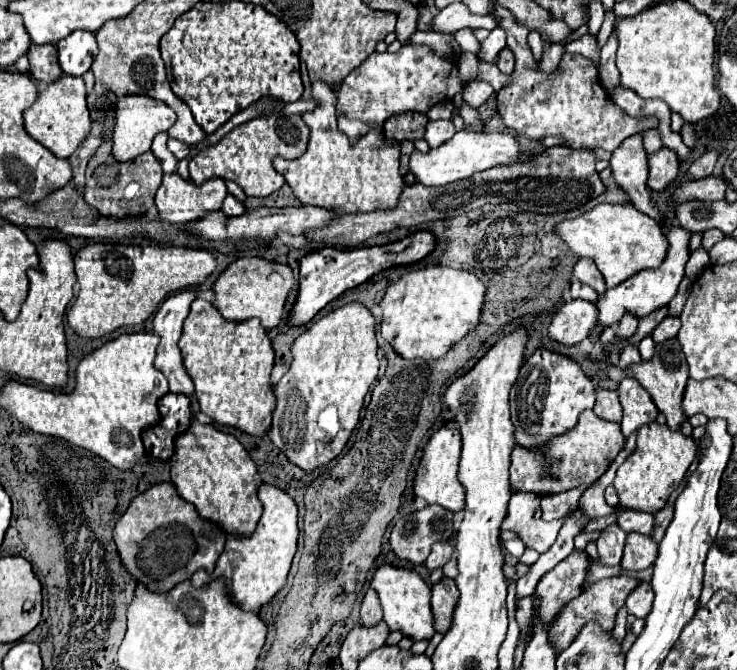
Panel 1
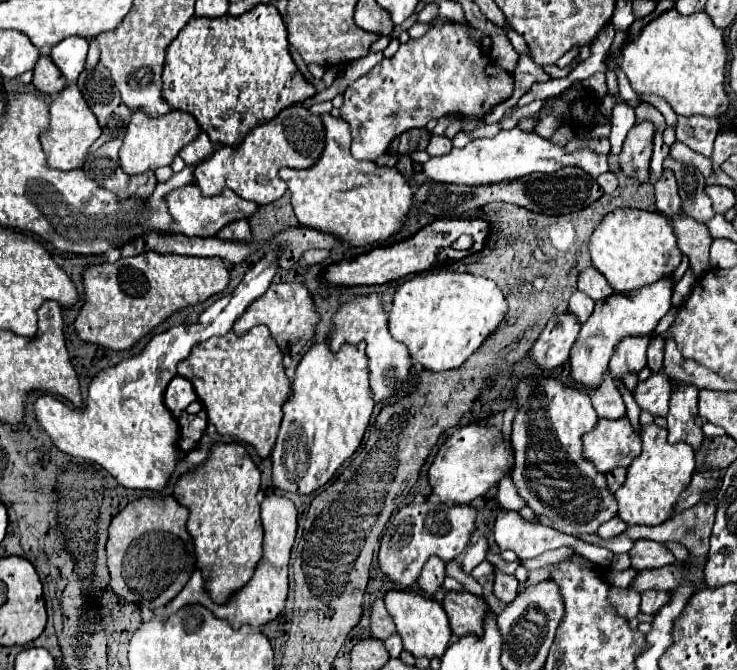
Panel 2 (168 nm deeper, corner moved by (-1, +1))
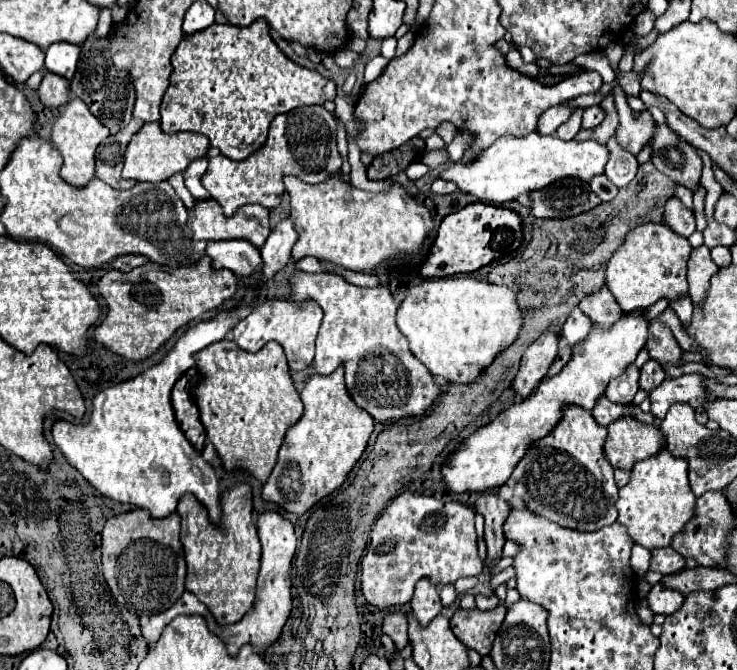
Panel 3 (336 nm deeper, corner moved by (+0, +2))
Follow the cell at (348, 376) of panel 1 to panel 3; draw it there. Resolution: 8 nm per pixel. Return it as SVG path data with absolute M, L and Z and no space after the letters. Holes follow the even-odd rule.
M343 367L331 375L311 375L301 393L305 413L287 431L279 449L279 461L263 487L263 499L279 505L283 511L303 515L323 497L339 489L355 463L361 459L375 421L367 411L359 409L347 395Z

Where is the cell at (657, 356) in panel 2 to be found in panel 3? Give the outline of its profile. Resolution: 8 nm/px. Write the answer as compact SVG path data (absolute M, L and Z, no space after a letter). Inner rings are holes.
M649 359L643 367L641 367L641 377L639 377L639 389L651 393L655 387L659 387L659 383L665 379L665 371L659 363L655 363L653 359Z

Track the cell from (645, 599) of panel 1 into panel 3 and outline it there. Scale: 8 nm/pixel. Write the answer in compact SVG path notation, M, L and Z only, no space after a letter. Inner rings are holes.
M661 583L653 585L653 589L647 595L647 601L649 601L651 611L653 613L661 613L661 615L675 613L683 605L683 599L685 597L679 591L669 589L669 587L663 587Z

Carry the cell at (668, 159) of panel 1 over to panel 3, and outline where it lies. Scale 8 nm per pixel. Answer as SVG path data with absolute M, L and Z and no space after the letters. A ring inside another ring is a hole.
M669 199L665 205L665 223L681 237L689 237L695 231L695 217L693 213L677 199Z

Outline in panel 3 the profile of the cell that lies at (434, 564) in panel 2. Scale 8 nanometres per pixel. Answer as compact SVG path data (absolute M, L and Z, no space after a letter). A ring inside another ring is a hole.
M421 579L411 599L411 613L419 621L419 625L431 623L431 619L435 619L441 613L439 587L429 583L427 579Z

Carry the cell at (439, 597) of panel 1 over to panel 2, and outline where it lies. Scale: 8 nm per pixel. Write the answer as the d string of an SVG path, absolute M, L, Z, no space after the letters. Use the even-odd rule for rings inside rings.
M466 590L462 592L446 592L442 606L448 614L450 620L450 628L456 636L464 636L468 632L474 634L482 634L482 618L486 612L486 604L484 600L480 600L480 596L474 596Z

